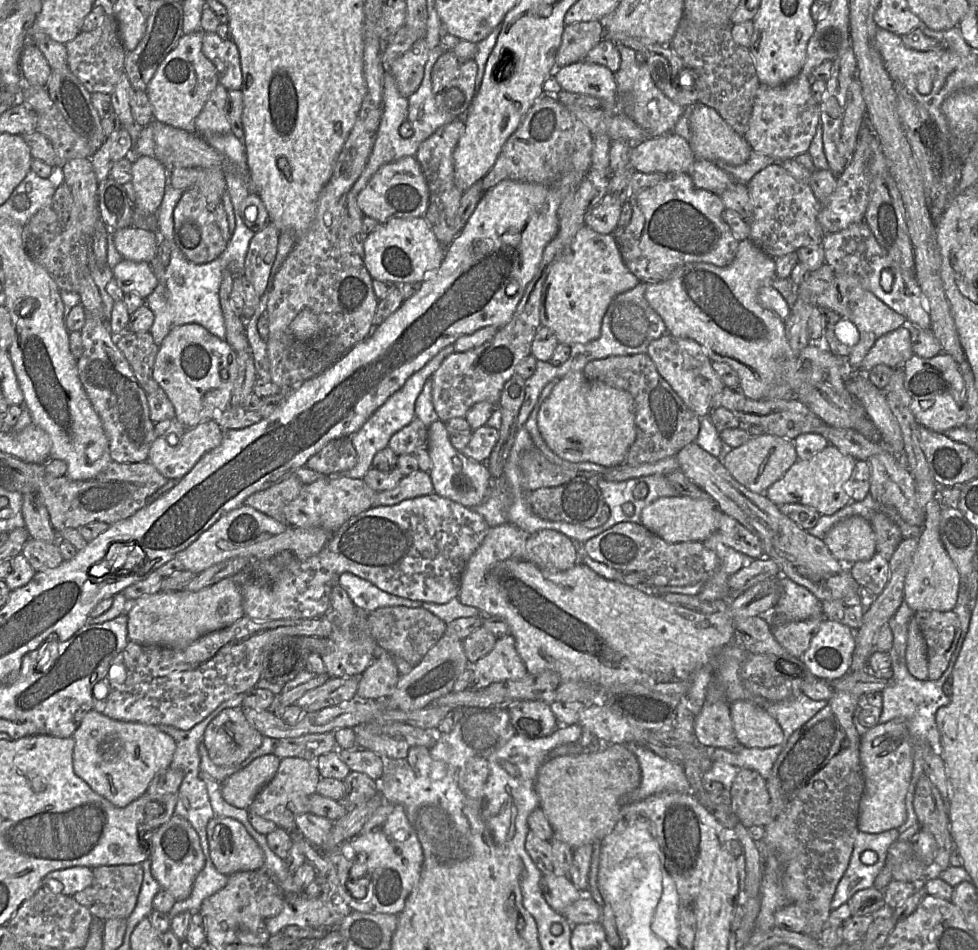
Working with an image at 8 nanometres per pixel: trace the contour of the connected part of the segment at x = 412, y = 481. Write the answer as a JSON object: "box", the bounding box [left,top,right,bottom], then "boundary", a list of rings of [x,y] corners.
{"box":[372,469,434,507],"boundary":[[[418,469],[407,476],[403,476],[394,488],[377,492],[372,507],[392,506],[404,500],[433,493],[434,488],[429,473]]]}

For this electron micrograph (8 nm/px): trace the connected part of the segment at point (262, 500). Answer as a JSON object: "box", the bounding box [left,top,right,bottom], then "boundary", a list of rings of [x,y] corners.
{"box":[244,475,302,525],"boundary":[[[291,475],[264,490],[251,494],[244,505],[253,507],[276,521],[288,525],[284,508],[298,497],[302,487],[300,480]]]}

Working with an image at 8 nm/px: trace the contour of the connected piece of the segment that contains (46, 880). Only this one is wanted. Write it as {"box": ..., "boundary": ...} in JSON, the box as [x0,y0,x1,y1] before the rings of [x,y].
{"box":[41,866,92,896],"boundary":[[[79,866],[50,872],[43,878],[41,888],[54,894],[73,896],[90,886],[92,881],[92,869]]]}

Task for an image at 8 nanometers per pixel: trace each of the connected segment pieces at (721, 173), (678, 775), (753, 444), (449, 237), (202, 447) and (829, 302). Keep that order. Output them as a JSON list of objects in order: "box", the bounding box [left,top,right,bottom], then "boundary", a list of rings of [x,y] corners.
[{"box":[689,160,736,196],"boundary":[[[695,160],[689,176],[697,187],[718,196],[731,185],[736,184],[728,172],[714,162],[706,160]]]},{"box":[623,743,691,801],"boundary":[[[623,743],[637,758],[641,769],[639,786],[630,801],[643,800],[663,791],[690,792],[691,787],[681,763],[673,762],[635,743]]]},{"box":[722,434,796,494],"boundary":[[[762,434],[738,448],[728,449],[722,457],[722,463],[729,474],[739,484],[756,494],[764,494],[795,464],[796,460],[793,442],[770,434]]]},{"box":[415,119,465,249],"boundary":[[[459,119],[452,120],[450,123],[438,128],[429,138],[423,141],[415,155],[429,191],[429,202],[424,219],[445,249],[462,230],[460,229],[460,220],[458,225],[457,211],[463,193],[454,182],[453,151],[464,130],[465,125],[463,121]]]},{"box":[148,420,223,480],"boundary":[[[214,420],[186,429],[182,434],[157,437],[148,459],[168,480],[180,480],[209,451],[218,447],[223,431]]]},{"box":[815,274,911,370],"boundary":[[[836,274],[833,282],[816,297],[815,306],[821,311],[833,311],[842,319],[850,321],[858,330],[858,342],[851,347],[851,352],[846,358],[849,368],[860,370],[861,363],[875,342],[883,335],[892,332],[903,325],[910,331],[911,323],[908,323],[903,315],[890,309],[872,292],[865,289],[860,280],[846,274]]]}]

